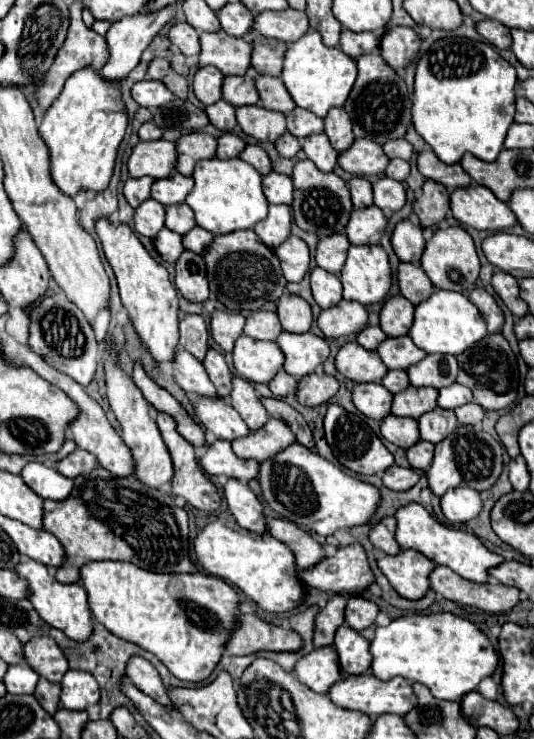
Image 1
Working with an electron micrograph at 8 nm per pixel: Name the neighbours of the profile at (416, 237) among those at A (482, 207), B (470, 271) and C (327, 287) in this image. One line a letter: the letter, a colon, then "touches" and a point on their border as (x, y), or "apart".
A: apart
B: touches (422, 252)
C: apart

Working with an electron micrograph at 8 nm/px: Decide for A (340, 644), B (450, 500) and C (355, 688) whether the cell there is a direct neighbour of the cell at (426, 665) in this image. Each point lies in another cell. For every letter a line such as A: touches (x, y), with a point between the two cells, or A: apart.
A: touches (370, 655)
B: apart
C: touches (390, 678)

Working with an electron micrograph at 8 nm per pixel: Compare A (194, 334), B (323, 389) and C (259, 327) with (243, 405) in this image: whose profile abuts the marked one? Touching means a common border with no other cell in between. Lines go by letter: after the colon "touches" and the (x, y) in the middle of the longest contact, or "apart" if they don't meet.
A: apart
B: apart
C: apart

